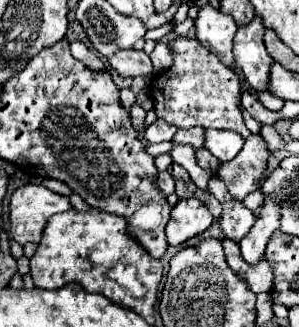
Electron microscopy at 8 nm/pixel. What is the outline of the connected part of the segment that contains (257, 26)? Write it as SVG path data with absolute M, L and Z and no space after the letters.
M255 17L247 27L239 27L233 43L235 53L235 65L243 69L247 83L255 91L267 91L267 79L271 71L271 55L267 55L267 49L263 47L263 33L265 27Z

